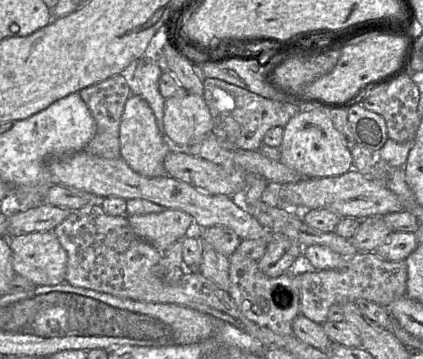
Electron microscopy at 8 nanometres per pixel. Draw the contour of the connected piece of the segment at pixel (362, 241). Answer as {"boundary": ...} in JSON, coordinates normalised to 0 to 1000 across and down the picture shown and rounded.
{"boundary":[[[882,599],[851,613],[851,627],[827,671],[846,702],[882,702],[924,646],[905,599]]]}

